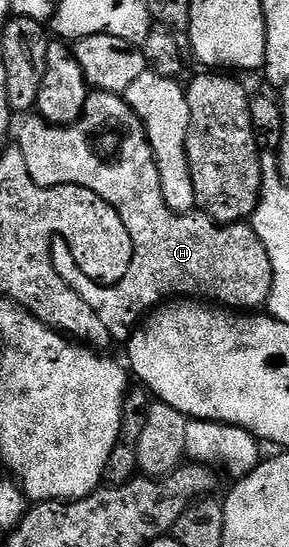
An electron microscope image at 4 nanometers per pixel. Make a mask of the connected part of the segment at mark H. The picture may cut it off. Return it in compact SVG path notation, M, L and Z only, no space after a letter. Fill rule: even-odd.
M97 90L91 91L90 96L86 99L86 110L84 118L79 120L78 123L69 126L51 126L45 122L37 122L38 124L22 124L18 128L18 140L16 146L24 154L24 162L28 162L28 174L32 178L32 182L36 182L45 188L57 188L59 190L65 189L65 184L71 184L74 188L87 188L94 196L99 196L101 203L105 207L114 207L116 212L120 214L120 218L129 224L129 232L132 233L132 241L135 242L135 258L131 269L128 274L124 274L123 280L111 288L102 288L91 279L87 279L84 273L80 271L80 266L76 266L76 261L73 260L70 248L64 242L55 243L54 246L54 265L60 275L69 282L72 290L76 290L76 294L80 294L80 298L84 298L84 302L88 302L88 306L92 306L92 310L96 310L96 314L100 318L100 322L104 322L104 326L108 326L111 337L115 341L122 340L121 342L129 341L132 329L149 313L151 310L159 307L163 302L169 301L171 298L197 298L202 302L213 302L218 306L225 306L231 310L258 310L267 303L270 296L270 291L273 288L273 268L272 262L269 261L267 250L264 248L264 242L257 237L254 230L249 223L243 222L241 224L218 224L211 216L199 214L197 211L187 212L174 212L168 206L168 202L162 193L162 183L160 182L160 170L158 163L154 157L154 152L150 148L150 142L146 139L145 135L138 134L134 136L134 131L139 131L140 121L134 115L134 111L130 109L130 105L126 103L121 95L113 92L100 92ZM94 128L122 128L122 149L118 152L118 157L115 158L114 164L109 164L100 153L94 149L94 140L90 135L93 134Z

